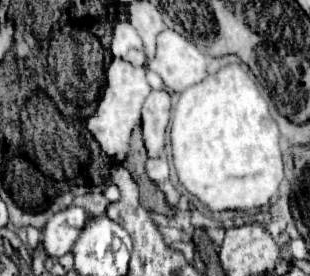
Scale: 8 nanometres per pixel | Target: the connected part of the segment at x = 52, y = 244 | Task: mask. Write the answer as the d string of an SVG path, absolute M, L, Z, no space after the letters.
M68 206L48 220L42 230L42 246L48 256L64 256L72 250L82 224L86 222L86 212L76 206Z

